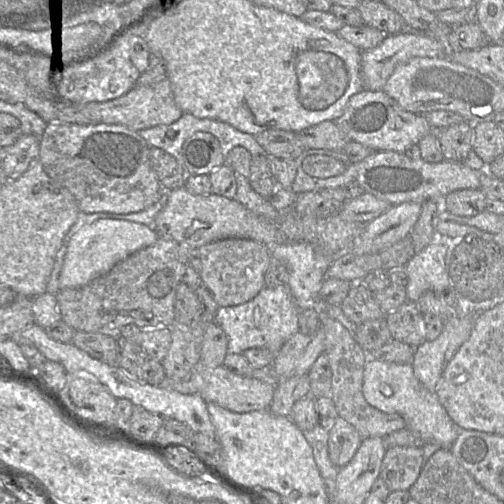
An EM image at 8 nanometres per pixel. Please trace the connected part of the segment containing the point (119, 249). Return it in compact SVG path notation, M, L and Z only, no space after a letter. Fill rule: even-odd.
M99 219L84 225L70 239L59 275L59 287L79 288L108 273L133 253L152 246L159 238L154 227L126 220Z

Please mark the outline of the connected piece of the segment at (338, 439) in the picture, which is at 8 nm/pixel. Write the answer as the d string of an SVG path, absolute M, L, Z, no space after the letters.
M338 416L329 426L328 452L332 463L341 468L348 464L363 438L345 419Z

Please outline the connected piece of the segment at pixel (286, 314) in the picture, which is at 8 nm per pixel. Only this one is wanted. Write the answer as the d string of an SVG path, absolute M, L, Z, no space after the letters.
M288 285L264 287L252 300L228 307L219 307L214 322L228 338L227 353L242 354L251 348L266 348L278 353L295 333L299 332L299 307Z

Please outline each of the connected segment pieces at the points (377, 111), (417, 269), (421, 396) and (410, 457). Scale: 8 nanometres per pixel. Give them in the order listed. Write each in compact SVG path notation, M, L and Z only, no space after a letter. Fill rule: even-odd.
M362 89L350 97L343 114L335 120L338 127L352 140L373 151L403 153L413 144L419 144L427 134L434 132L424 115L404 110L383 90Z
M436 236L436 241L416 253L406 263L408 300L417 302L426 291L439 294L451 286L446 265L449 241L442 236Z
M370 358L364 370L363 395L373 407L384 413L401 415L406 428L410 429L424 442L433 442L442 447L450 447L461 429L449 416L440 403L436 392L429 391L416 377L412 363L398 364ZM387 383L392 388L390 395L381 392L380 386Z
M425 445L389 447L382 460L379 477L390 491L409 490L427 459Z

